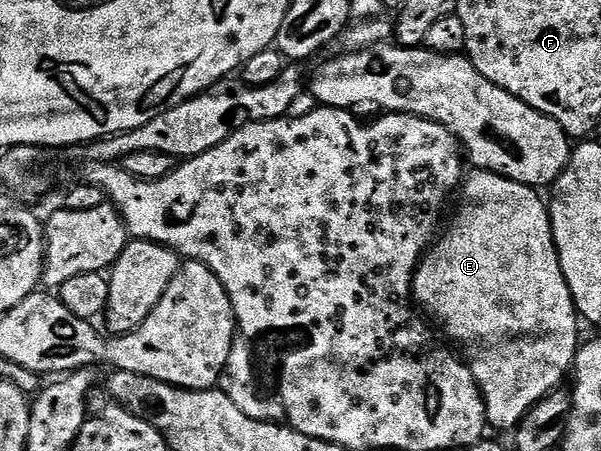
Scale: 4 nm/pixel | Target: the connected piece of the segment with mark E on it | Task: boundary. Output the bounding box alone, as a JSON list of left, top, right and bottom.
[412,169,582,432]

